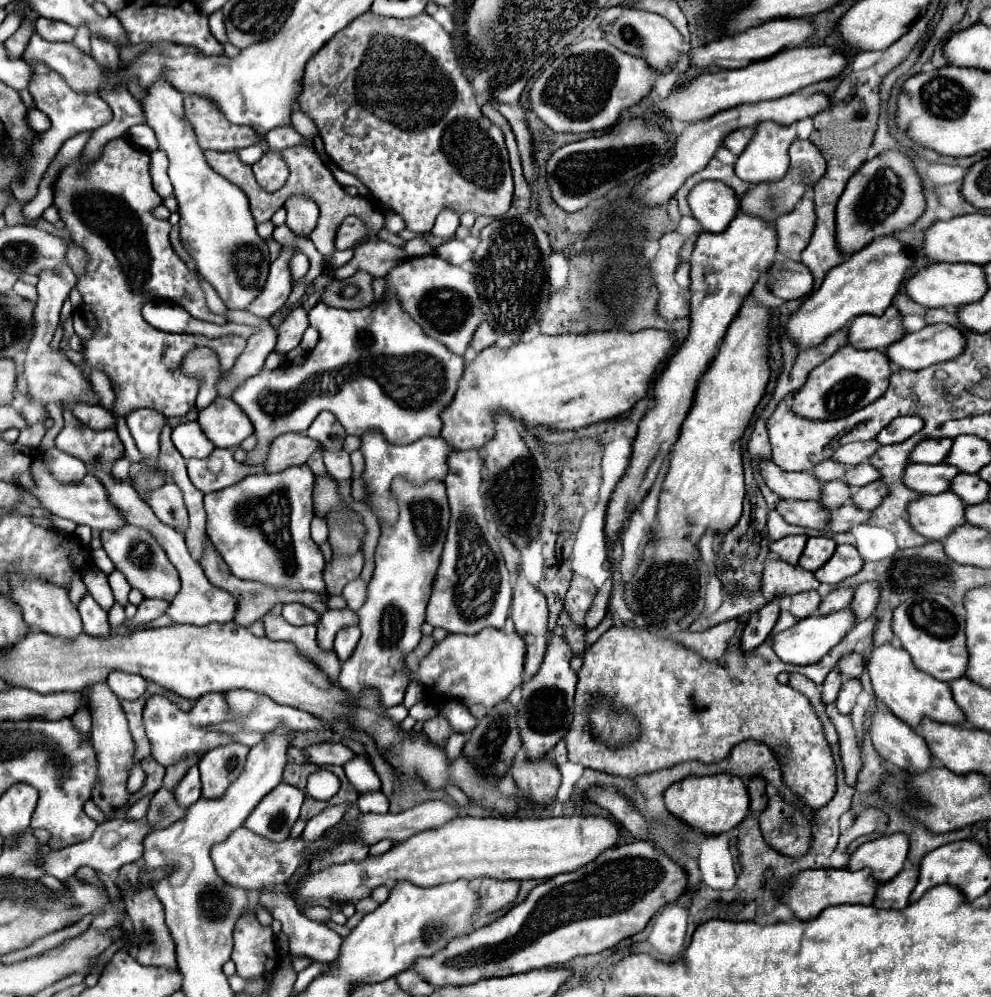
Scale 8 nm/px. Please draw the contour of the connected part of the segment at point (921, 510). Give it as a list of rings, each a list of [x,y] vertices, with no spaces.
[[[946,491],[940,495],[922,495],[918,501],[910,503],[908,515],[912,527],[936,541],[944,541],[952,529],[964,523],[966,505],[956,497],[956,493]]]

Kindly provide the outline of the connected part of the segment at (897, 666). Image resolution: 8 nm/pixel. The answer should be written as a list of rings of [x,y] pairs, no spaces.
[[[894,645],[874,647],[866,669],[870,673],[876,699],[884,703],[892,713],[896,713],[896,717],[900,717],[906,725],[912,725],[912,729],[918,729],[922,719],[932,719],[948,725],[966,723],[962,709],[952,699],[950,685],[944,681],[936,681],[932,675],[924,673],[922,669],[916,669],[912,665],[912,659],[908,657],[908,653],[904,653],[902,647],[894,647]]]

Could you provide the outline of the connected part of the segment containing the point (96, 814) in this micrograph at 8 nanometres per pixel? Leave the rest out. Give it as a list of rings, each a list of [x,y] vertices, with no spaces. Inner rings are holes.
[[[88,801],[88,803],[84,805],[84,811],[86,811],[86,815],[90,815],[96,823],[104,823],[104,821],[108,821],[108,817],[102,813],[102,809],[100,809],[94,801]]]

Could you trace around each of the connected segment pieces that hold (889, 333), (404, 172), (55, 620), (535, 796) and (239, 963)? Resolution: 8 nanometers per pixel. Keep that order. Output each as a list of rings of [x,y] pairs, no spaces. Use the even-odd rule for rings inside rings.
[[[892,305],[882,317],[858,315],[850,323],[848,343],[856,349],[878,349],[886,351],[888,345],[900,341],[906,335],[900,311]]]
[[[366,11],[360,17],[356,17],[350,25],[346,25],[340,33],[336,33],[336,37],[332,37],[332,41],[328,41],[324,45],[320,49],[320,53],[316,53],[316,57],[312,57],[312,61],[308,61],[306,71],[304,71],[304,91],[302,91],[300,105],[302,105],[302,111],[306,115],[310,115],[314,119],[314,123],[318,125],[320,137],[324,141],[324,149],[326,149],[328,157],[342,171],[356,175],[380,203],[388,205],[394,213],[402,215],[404,221],[406,221],[406,229],[410,229],[414,233],[430,231],[432,225],[434,225],[434,219],[438,217],[438,213],[444,207],[452,207],[458,213],[474,211],[476,215],[492,215],[492,217],[504,215],[510,209],[514,183],[512,183],[512,171],[510,171],[510,163],[508,163],[508,151],[506,151],[506,145],[504,145],[502,129],[496,127],[480,111],[480,105],[476,103],[476,97],[474,97],[472,83],[468,81],[468,77],[462,71],[460,61],[454,53],[452,37],[426,13],[416,15],[412,19],[390,19],[390,17],[380,17],[380,15],[372,15],[370,11]],[[358,117],[380,117],[384,121],[380,121],[380,127],[376,127],[376,129],[374,129],[374,125],[370,125],[370,129],[358,129],[356,127]]]
[[[12,577],[12,599],[20,605],[24,621],[28,627],[38,629],[42,633],[48,633],[52,637],[62,639],[76,639],[82,633],[82,621],[78,615],[78,609],[70,603],[68,593],[64,593],[62,587],[50,585],[48,581],[20,581],[18,577]]]
[[[544,757],[544,761],[514,761],[510,769],[520,793],[534,803],[550,803],[556,797],[560,787],[560,769],[558,765]]]
[[[256,915],[240,917],[234,927],[234,949],[230,959],[236,963],[238,975],[244,979],[274,971],[280,957],[276,953],[272,929],[260,925]]]

